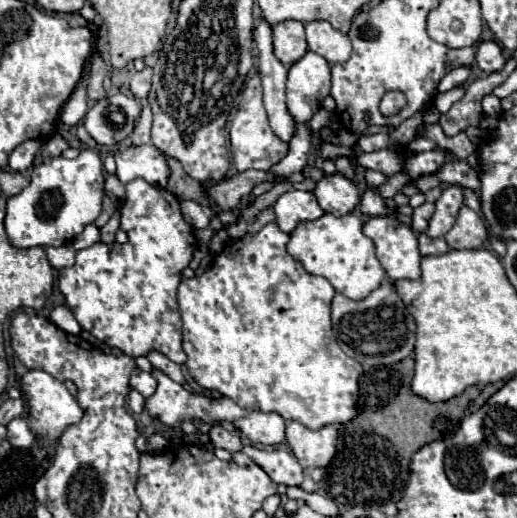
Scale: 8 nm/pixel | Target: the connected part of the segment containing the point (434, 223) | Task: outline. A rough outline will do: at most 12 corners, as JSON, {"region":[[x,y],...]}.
{"region":[[449,186],[435,202],[427,236],[445,236],[463,206],[463,186]]}

